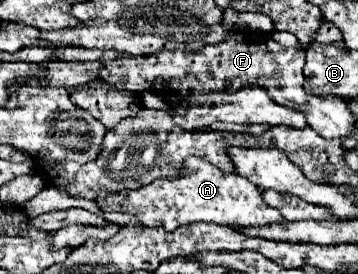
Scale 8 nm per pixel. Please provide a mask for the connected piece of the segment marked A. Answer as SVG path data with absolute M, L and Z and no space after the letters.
M198 157L188 159L186 167L192 169L192 173L184 177L156 179L150 185L144 185L134 191L108 193L96 199L96 203L102 211L132 213L144 227L164 227L166 231L172 231L180 225L188 225L194 221L208 221L218 225L236 223L240 227L248 227L248 225L268 225L282 219L282 215L276 209L264 203L260 189L256 189L256 185L252 185L248 179L240 175L226 175L214 165L208 165L208 161L200 161Z

